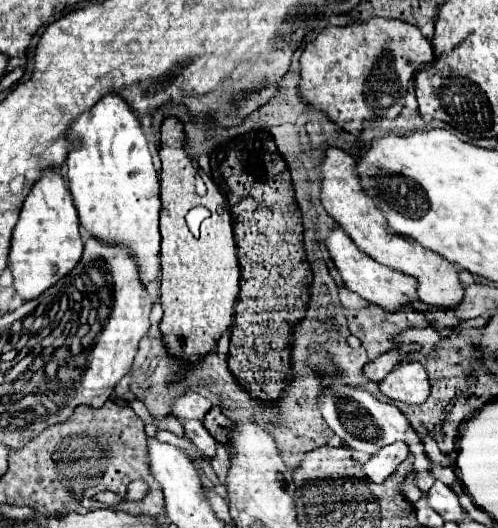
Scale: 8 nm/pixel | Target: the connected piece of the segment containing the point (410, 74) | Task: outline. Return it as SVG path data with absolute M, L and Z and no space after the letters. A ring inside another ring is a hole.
M382 17L348 27L330 25L314 43L306 45L300 57L300 95L342 131L360 135L366 119L396 119L400 115L416 71L432 59L432 45L416 25Z

